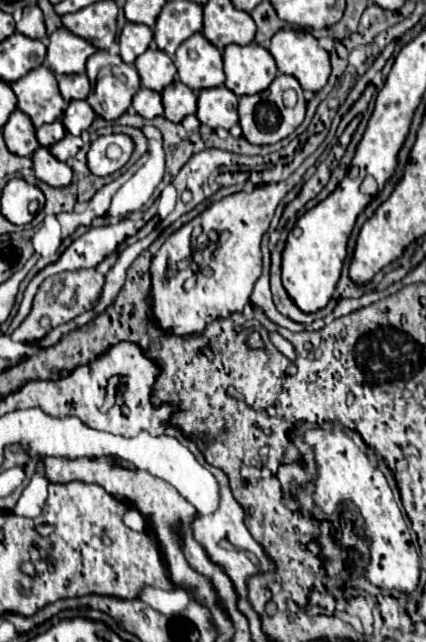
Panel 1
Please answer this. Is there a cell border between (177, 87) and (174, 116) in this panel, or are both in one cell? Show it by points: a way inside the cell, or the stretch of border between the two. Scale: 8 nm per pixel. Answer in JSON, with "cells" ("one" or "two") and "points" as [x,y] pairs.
{"cells":"one","points":[[173,102]]}

